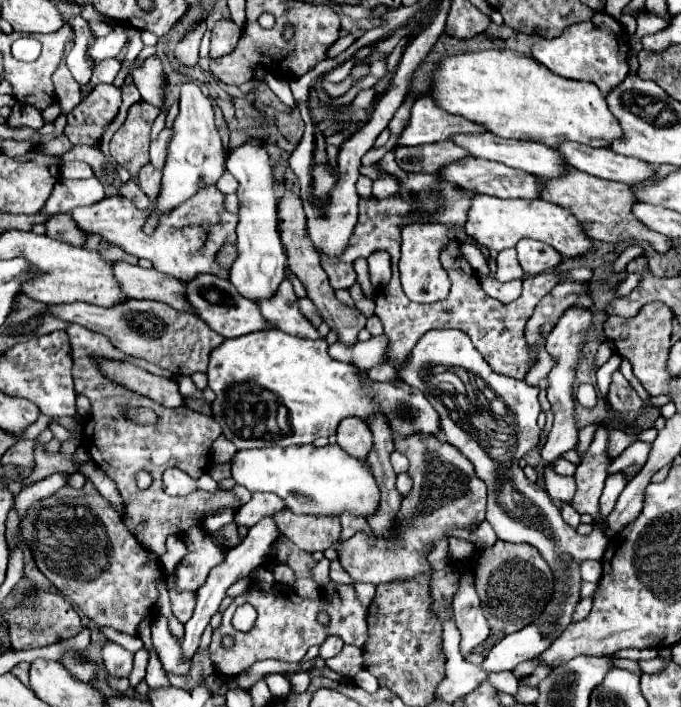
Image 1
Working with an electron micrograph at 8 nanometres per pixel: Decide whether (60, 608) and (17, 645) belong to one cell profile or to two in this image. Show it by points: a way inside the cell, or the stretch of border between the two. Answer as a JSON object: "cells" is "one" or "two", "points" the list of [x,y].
{"cells":"one","points":[[34,638]]}

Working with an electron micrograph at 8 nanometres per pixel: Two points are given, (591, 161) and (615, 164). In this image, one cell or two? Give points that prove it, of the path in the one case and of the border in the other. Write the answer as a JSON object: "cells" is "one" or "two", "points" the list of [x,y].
{"cells":"one","points":[[603,163]]}

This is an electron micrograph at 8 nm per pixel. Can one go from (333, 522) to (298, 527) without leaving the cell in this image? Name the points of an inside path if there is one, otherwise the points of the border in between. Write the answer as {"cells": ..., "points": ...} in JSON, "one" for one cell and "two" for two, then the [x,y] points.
{"cells":"one","points":[[315,523]]}

